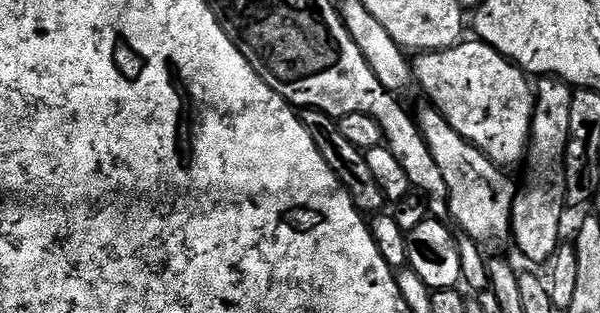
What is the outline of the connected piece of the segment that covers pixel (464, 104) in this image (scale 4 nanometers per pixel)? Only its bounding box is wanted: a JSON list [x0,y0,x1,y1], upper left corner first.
[412,41,535,167]

